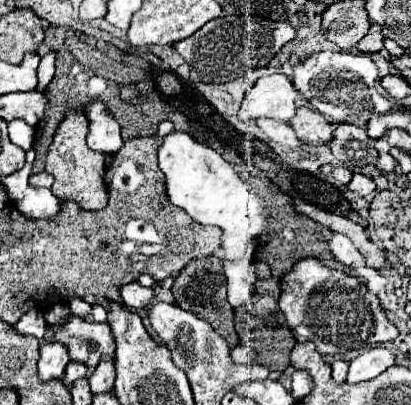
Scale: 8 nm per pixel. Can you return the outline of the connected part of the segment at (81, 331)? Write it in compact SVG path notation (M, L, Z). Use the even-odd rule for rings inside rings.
M71 314L65 324L45 326L49 342L61 342L67 346L71 362L81 362L89 370L95 370L101 356L113 356L115 344L109 324L87 322L81 316Z

